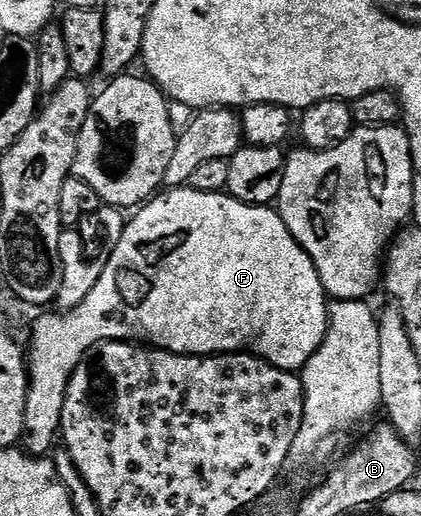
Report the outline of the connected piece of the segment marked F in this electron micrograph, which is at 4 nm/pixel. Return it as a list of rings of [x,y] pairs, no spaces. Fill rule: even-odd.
[[[170,188],[165,192],[159,193],[157,196],[150,199],[137,211],[138,214],[133,219],[132,217],[127,221],[124,232],[120,236],[120,244],[116,244],[116,248],[112,252],[112,256],[108,260],[108,264],[104,268],[104,272],[100,276],[100,280],[96,280],[96,288],[92,288],[92,292],[88,292],[84,296],[84,300],[74,310],[64,310],[61,312],[53,312],[54,314],[46,314],[50,312],[42,312],[38,319],[34,322],[34,335],[30,338],[30,350],[28,346],[28,389],[26,391],[26,433],[24,435],[24,449],[27,454],[33,454],[35,456],[46,456],[55,449],[54,441],[57,443],[60,438],[60,431],[62,428],[62,413],[64,412],[64,400],[66,399],[66,393],[68,392],[68,384],[70,378],[76,372],[76,368],[80,364],[82,357],[86,355],[90,349],[96,344],[101,342],[128,342],[131,341],[135,344],[149,344],[159,350],[170,350],[173,354],[237,354],[239,352],[249,351],[251,348],[253,353],[257,354],[259,358],[263,358],[266,362],[271,362],[277,370],[285,370],[287,372],[301,371],[302,367],[308,364],[308,360],[316,352],[316,348],[320,348],[320,344],[324,340],[326,335],[326,328],[330,320],[330,311],[328,309],[328,295],[326,289],[322,286],[320,276],[316,272],[316,264],[312,264],[312,260],[308,256],[308,252],[302,245],[296,241],[292,236],[292,232],[288,232],[288,228],[284,224],[284,220],[279,216],[277,209],[270,206],[249,206],[244,204],[240,200],[231,198],[229,193],[223,192],[221,194],[209,194],[208,192],[196,192],[189,188]]]

